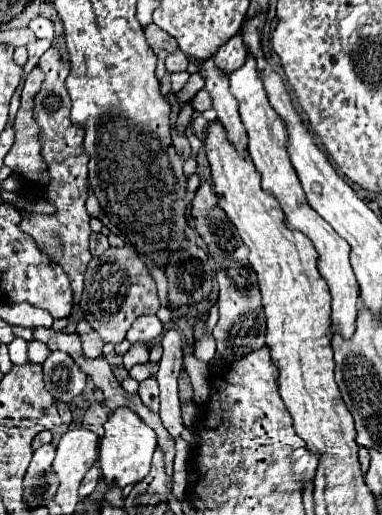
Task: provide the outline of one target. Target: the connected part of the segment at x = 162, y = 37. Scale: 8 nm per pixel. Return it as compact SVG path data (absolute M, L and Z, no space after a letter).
M149 23L145 27L145 37L157 55L157 77L161 79L165 75L165 59L167 55L171 55L171 51L177 51L177 41L171 35L163 33L163 29L159 29L155 23Z

